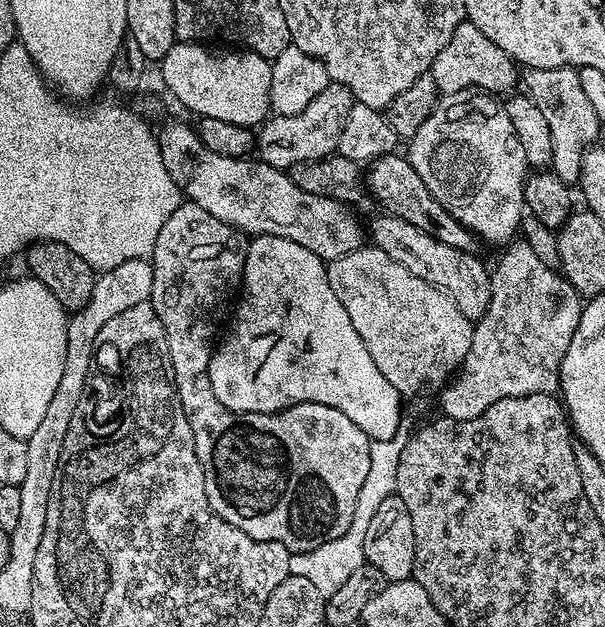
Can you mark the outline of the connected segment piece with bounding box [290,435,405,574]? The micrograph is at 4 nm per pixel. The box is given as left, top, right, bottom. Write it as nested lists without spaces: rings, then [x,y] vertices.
[[[396,436],[393,440],[388,438],[376,438],[370,446],[370,474],[366,474],[366,486],[362,486],[362,494],[358,494],[358,506],[354,506],[354,518],[346,530],[338,538],[330,542],[322,542],[309,552],[294,552],[290,558],[290,573],[292,574],[317,574],[316,572],[340,572],[347,574],[358,570],[365,564],[364,543],[366,542],[366,526],[370,526],[370,518],[374,518],[374,510],[382,498],[393,495],[396,491],[396,471],[400,455],[404,449],[405,437]]]

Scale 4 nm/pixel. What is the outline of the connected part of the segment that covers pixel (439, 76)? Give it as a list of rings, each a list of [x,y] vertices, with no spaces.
[[[466,18],[460,23],[458,30],[454,30],[454,38],[450,38],[446,46],[442,46],[442,54],[434,58],[430,75],[436,83],[437,93],[440,94],[461,92],[467,88],[501,94],[500,92],[507,93],[512,90],[507,88],[518,84],[516,71],[518,71],[518,65],[516,61],[509,58],[506,50],[494,46],[494,42],[490,42],[490,38],[486,38],[486,34],[482,34],[482,30],[478,30],[478,26],[474,26]]]

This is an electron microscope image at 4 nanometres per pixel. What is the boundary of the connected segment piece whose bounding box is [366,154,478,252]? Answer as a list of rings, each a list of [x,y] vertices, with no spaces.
[[[389,154],[371,161],[366,168],[366,188],[370,196],[372,192],[373,198],[384,204],[385,213],[410,222],[410,226],[418,226],[418,230],[430,234],[430,238],[438,238],[438,242],[446,242],[446,246],[467,252],[477,251],[477,237],[472,235],[469,228],[462,226],[462,222],[458,222],[458,218],[454,218],[454,214],[450,214],[450,210],[446,210],[446,206],[442,206],[442,202],[438,202],[430,190],[426,190],[426,182],[418,178],[407,155]]]

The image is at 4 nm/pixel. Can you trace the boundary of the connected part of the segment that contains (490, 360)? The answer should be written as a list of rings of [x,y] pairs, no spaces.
[[[523,238],[511,241],[491,271],[491,300],[486,314],[473,327],[470,350],[458,371],[444,385],[438,399],[449,420],[478,418],[503,398],[525,397],[526,394],[555,393],[560,384],[560,368],[570,340],[577,330],[583,308],[582,298],[571,283],[538,258],[534,248]]]

